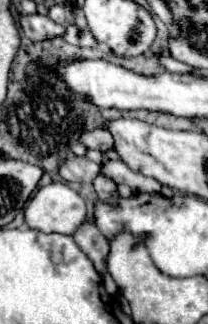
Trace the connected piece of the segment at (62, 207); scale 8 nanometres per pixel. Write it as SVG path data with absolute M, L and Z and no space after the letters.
M61 181L41 187L25 209L25 223L43 233L73 235L85 217L83 197Z

